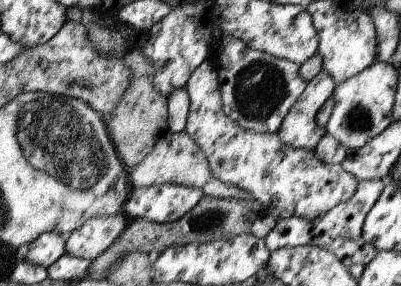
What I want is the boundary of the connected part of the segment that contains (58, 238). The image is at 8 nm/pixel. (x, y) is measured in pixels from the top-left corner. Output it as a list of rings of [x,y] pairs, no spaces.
[[[55,231],[46,232],[44,236],[40,236],[29,245],[26,261],[45,268],[50,267],[65,254],[66,242],[65,235],[60,235]]]

